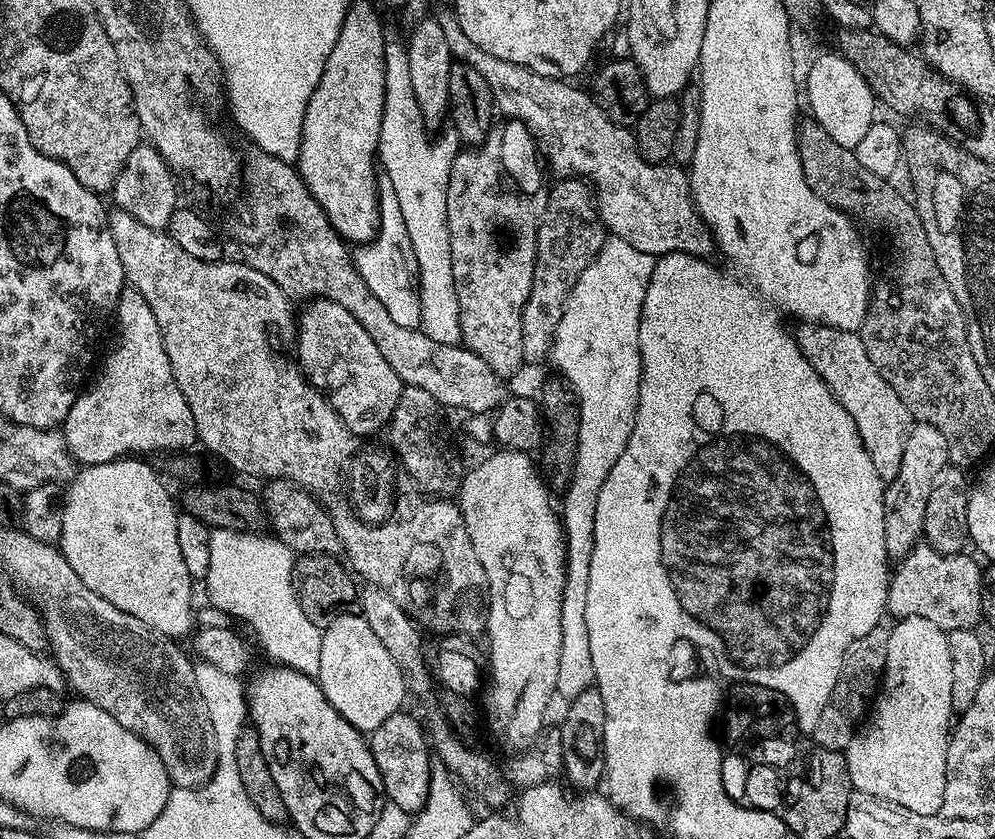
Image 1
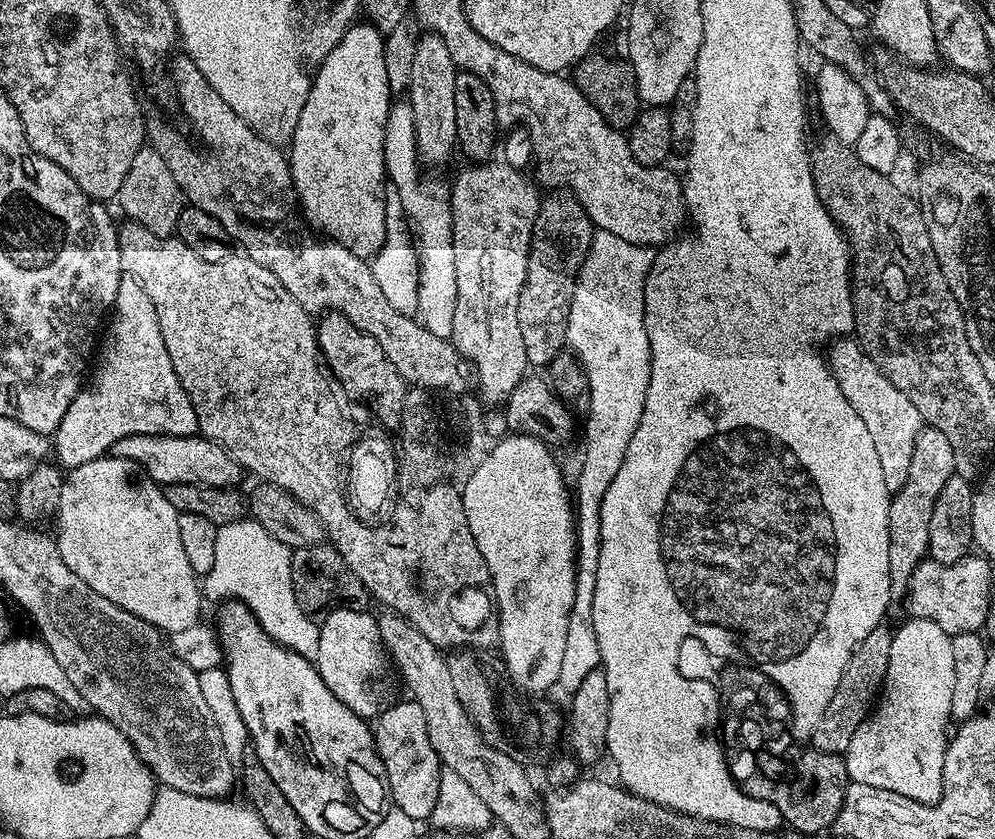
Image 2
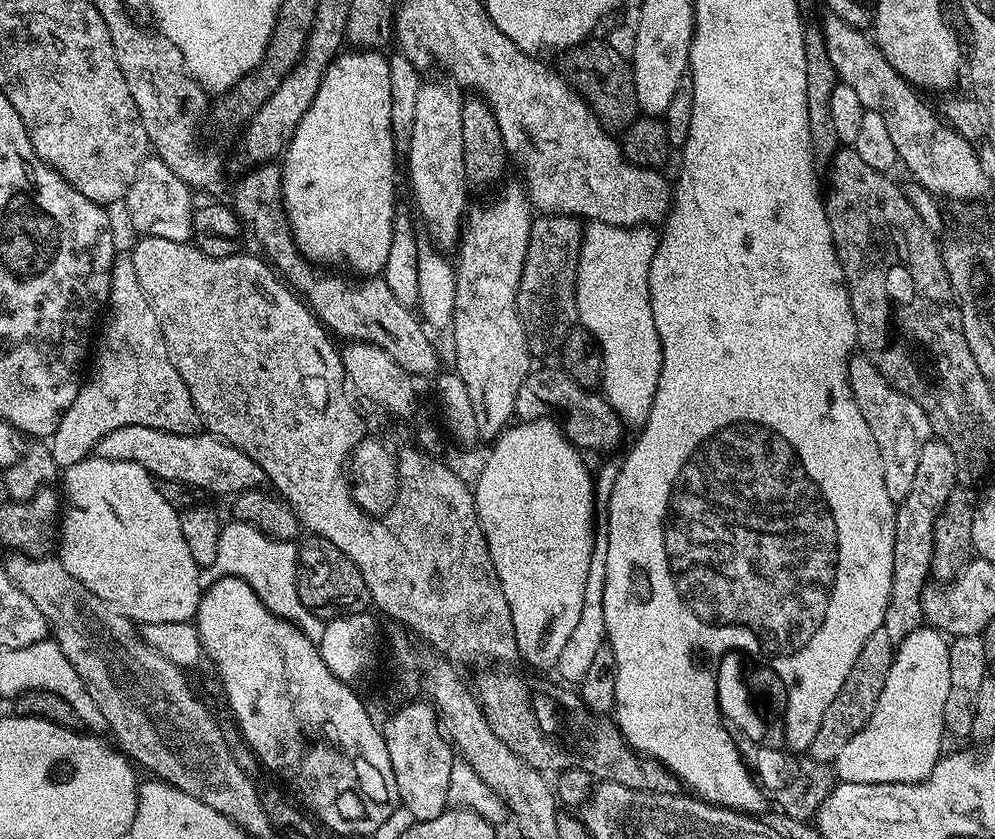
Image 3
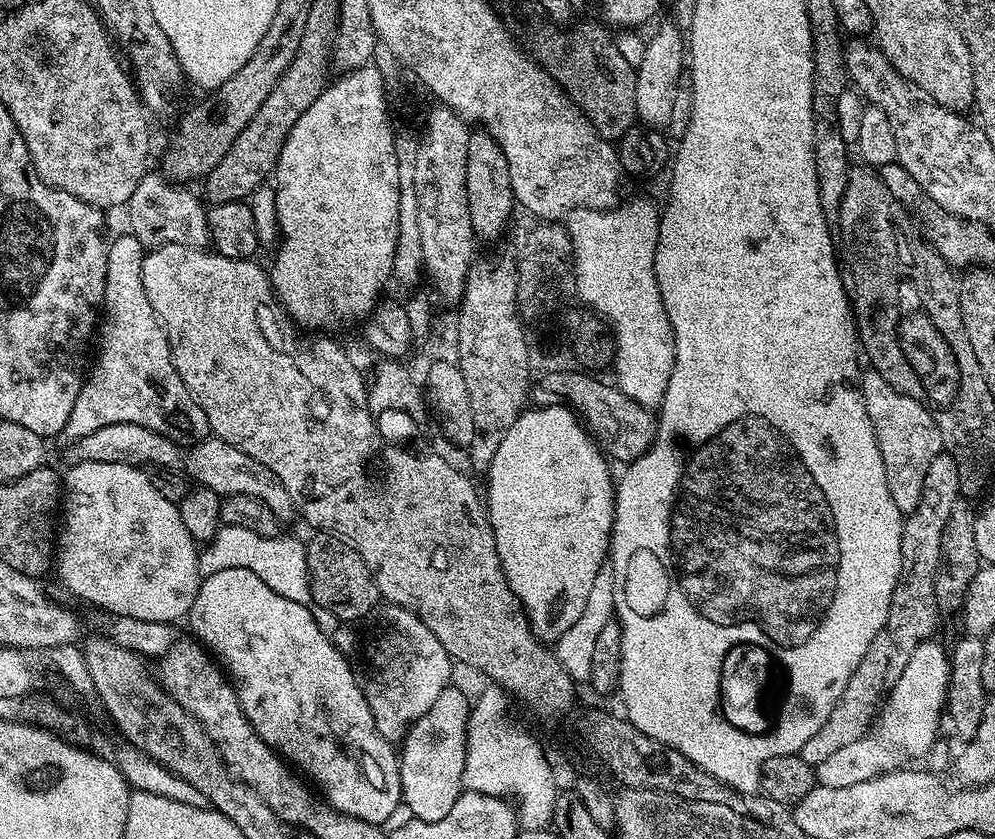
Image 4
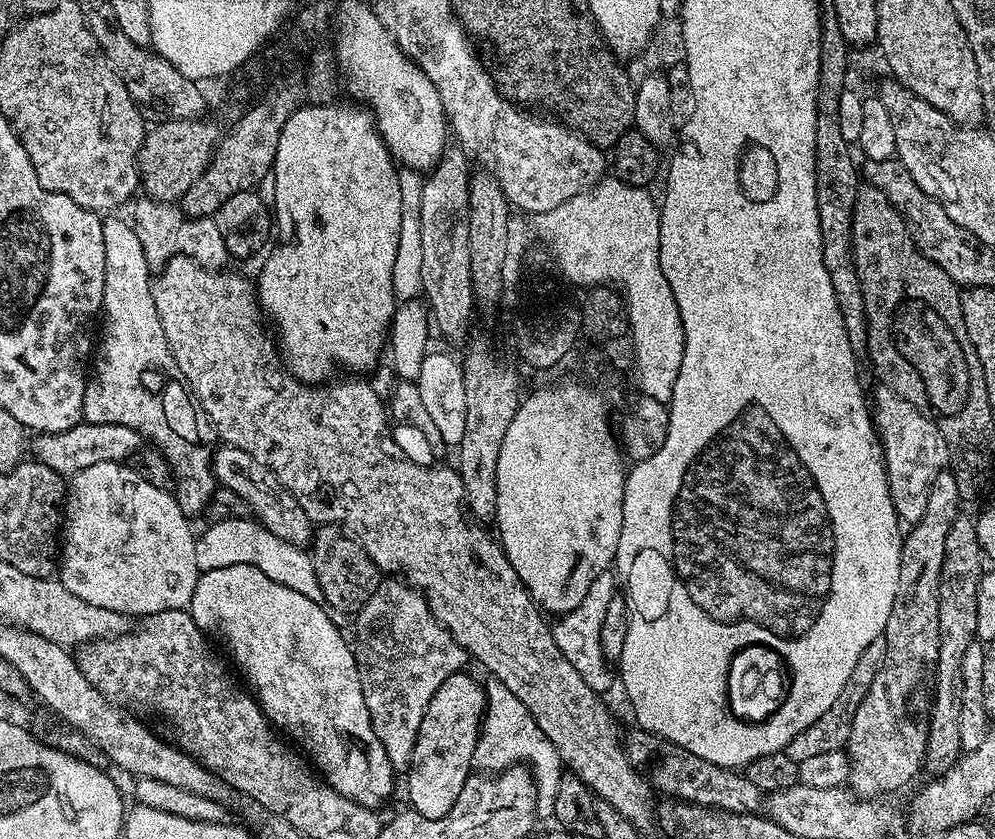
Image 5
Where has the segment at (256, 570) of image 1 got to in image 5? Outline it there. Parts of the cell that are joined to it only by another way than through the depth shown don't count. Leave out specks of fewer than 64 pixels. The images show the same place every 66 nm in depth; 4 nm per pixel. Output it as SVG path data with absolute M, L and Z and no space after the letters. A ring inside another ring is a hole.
M252 518L223 520L217 524L208 524L205 529L204 533L199 533L196 542L196 561L201 572L218 570L222 566L249 564L262 570L266 578L274 578L274 582L282 586L290 586L298 590L298 594L306 594L306 598L311 600L323 601L322 586L318 586L311 555L304 548L282 542L282 538L274 538L270 530L259 527Z

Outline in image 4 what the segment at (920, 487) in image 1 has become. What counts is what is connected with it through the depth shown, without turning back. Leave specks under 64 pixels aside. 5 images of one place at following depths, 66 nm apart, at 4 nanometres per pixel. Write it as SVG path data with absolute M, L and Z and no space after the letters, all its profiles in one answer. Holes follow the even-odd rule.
M941 454L930 462L930 470L926 470L924 481L922 482L922 494L918 498L918 506L913 512L904 516L904 529L902 530L902 566L894 586L894 594L890 598L890 610L888 611L888 623L886 631L893 645L900 648L904 654L909 654L914 649L923 644L925 640L931 640L937 634L936 616L938 609L936 606L936 595L934 594L934 582L936 581L936 571L940 569L940 547L942 546L942 530L946 522L950 519L950 510L961 499L960 483L958 482L958 466L954 458L947 454Z

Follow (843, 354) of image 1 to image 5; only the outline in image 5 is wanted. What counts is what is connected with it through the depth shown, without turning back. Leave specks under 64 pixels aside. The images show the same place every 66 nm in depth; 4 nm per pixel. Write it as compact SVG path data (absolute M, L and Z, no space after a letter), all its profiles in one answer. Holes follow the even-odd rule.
M883 386L877 389L876 404L874 400L874 423L880 438L880 447L884 450L884 468L888 471L890 498L901 521L911 526L918 523L922 514L926 514L926 498L930 494L934 478L938 478L938 474L949 467L948 447L936 423L929 416L924 416L922 410L918 410L918 406L906 402L906 398L894 394L894 390Z

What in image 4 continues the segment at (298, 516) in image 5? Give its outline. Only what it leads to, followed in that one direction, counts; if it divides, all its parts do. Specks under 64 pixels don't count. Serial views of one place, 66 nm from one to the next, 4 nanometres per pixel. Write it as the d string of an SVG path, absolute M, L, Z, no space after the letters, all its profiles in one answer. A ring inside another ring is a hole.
M219 438L201 440L199 444L191 445L187 452L188 457L184 460L183 471L193 481L196 479L195 483L199 487L214 490L221 498L234 492L241 492L250 498L258 498L258 502L266 502L266 506L270 506L271 513L282 522L288 522L291 516L297 515L296 503L290 498L290 494L286 494L286 486L282 486L278 474L274 474L274 470L266 470L262 462L254 462L250 454L230 446Z

